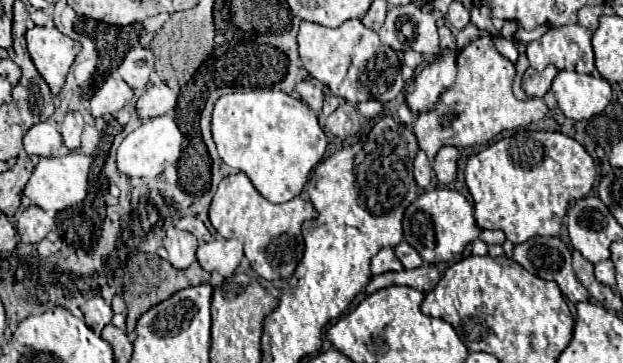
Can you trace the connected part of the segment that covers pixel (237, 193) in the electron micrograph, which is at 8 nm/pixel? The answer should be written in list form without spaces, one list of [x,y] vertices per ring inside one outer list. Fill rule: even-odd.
[[[245,173],[225,177],[219,183],[209,208],[209,220],[215,231],[221,237],[241,241],[245,245],[245,257],[249,259],[253,271],[269,281],[289,279],[293,275],[305,249],[301,237],[301,223],[315,215],[317,213],[311,201],[303,201],[301,197],[295,197],[279,205],[269,203],[257,193],[257,189]]]

